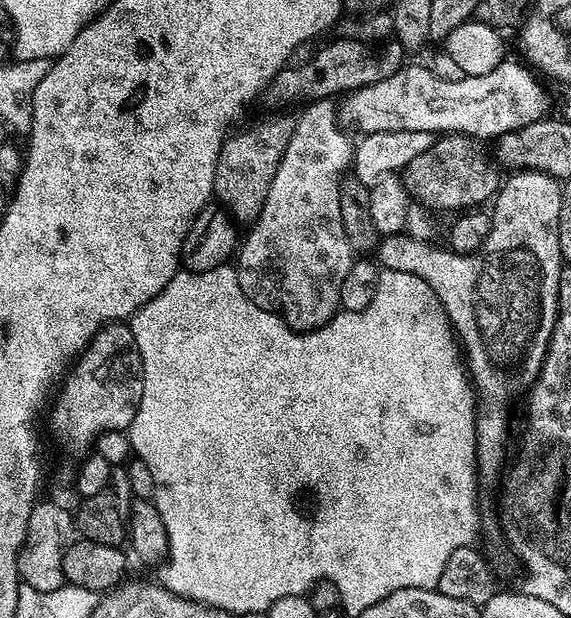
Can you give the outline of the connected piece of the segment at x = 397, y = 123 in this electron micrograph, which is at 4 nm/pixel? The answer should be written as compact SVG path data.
M508 60L494 66L490 74L465 75L461 80L446 82L433 74L431 67L424 65L423 68L420 64L408 62L398 74L390 74L390 78L383 82L374 82L374 86L362 86L347 93L343 97L342 116L360 134L382 130L422 130L492 142L502 134L516 132L522 126L549 115L547 90L535 80L537 77L529 67L520 64Z

